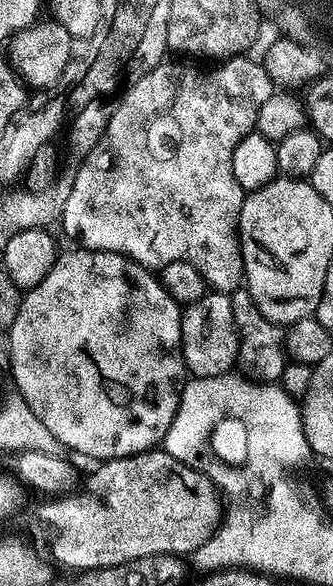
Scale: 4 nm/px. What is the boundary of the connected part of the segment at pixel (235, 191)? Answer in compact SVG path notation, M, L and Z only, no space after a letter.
M248 55L231 56L215 63L214 68L197 68L197 63L182 62L177 64L174 58L157 64L136 86L132 86L124 94L118 109L112 114L100 142L86 155L85 162L78 168L76 182L72 186L72 194L68 194L68 202L62 211L60 227L67 232L81 247L89 248L91 252L115 252L121 256L132 258L136 263L142 264L151 270L160 270L168 266L168 262L187 260L196 265L202 271L207 285L213 291L231 293L244 284L244 262L242 251L238 245L238 219L242 209L244 193L240 182L236 182L236 174L232 174L232 154L236 152L236 146L249 132L256 129L256 118L260 106L268 102L268 98L276 90L276 86L270 80L270 76L264 70L264 66L257 60L252 60Z

